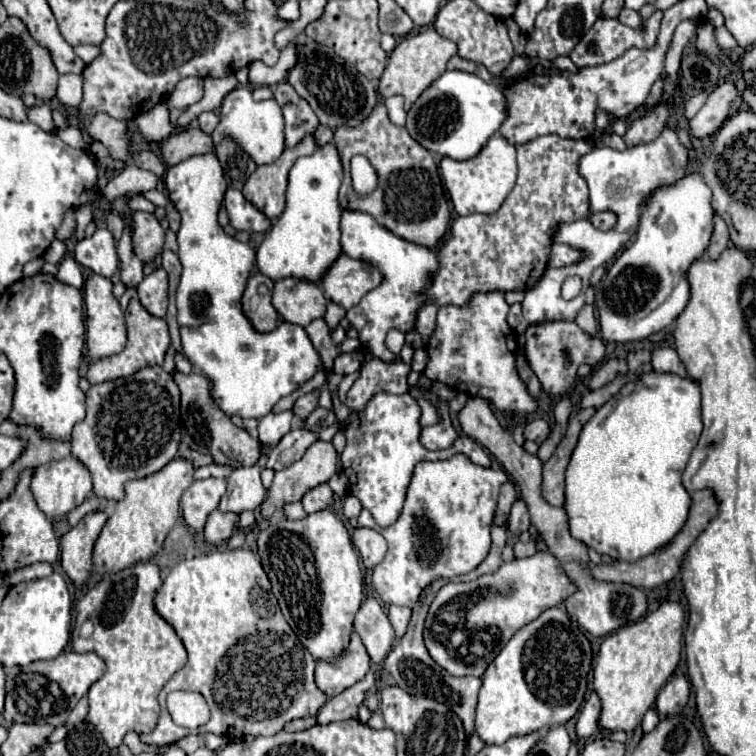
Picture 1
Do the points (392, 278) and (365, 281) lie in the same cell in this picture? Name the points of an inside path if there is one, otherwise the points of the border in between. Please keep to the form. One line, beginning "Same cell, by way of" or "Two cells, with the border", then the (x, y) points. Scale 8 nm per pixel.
Two cells, with the border (351, 258), (365, 261), (366, 264), (372, 265), (382, 273), (381, 285), (373, 289), (373, 291), (369, 291), (354, 307)

